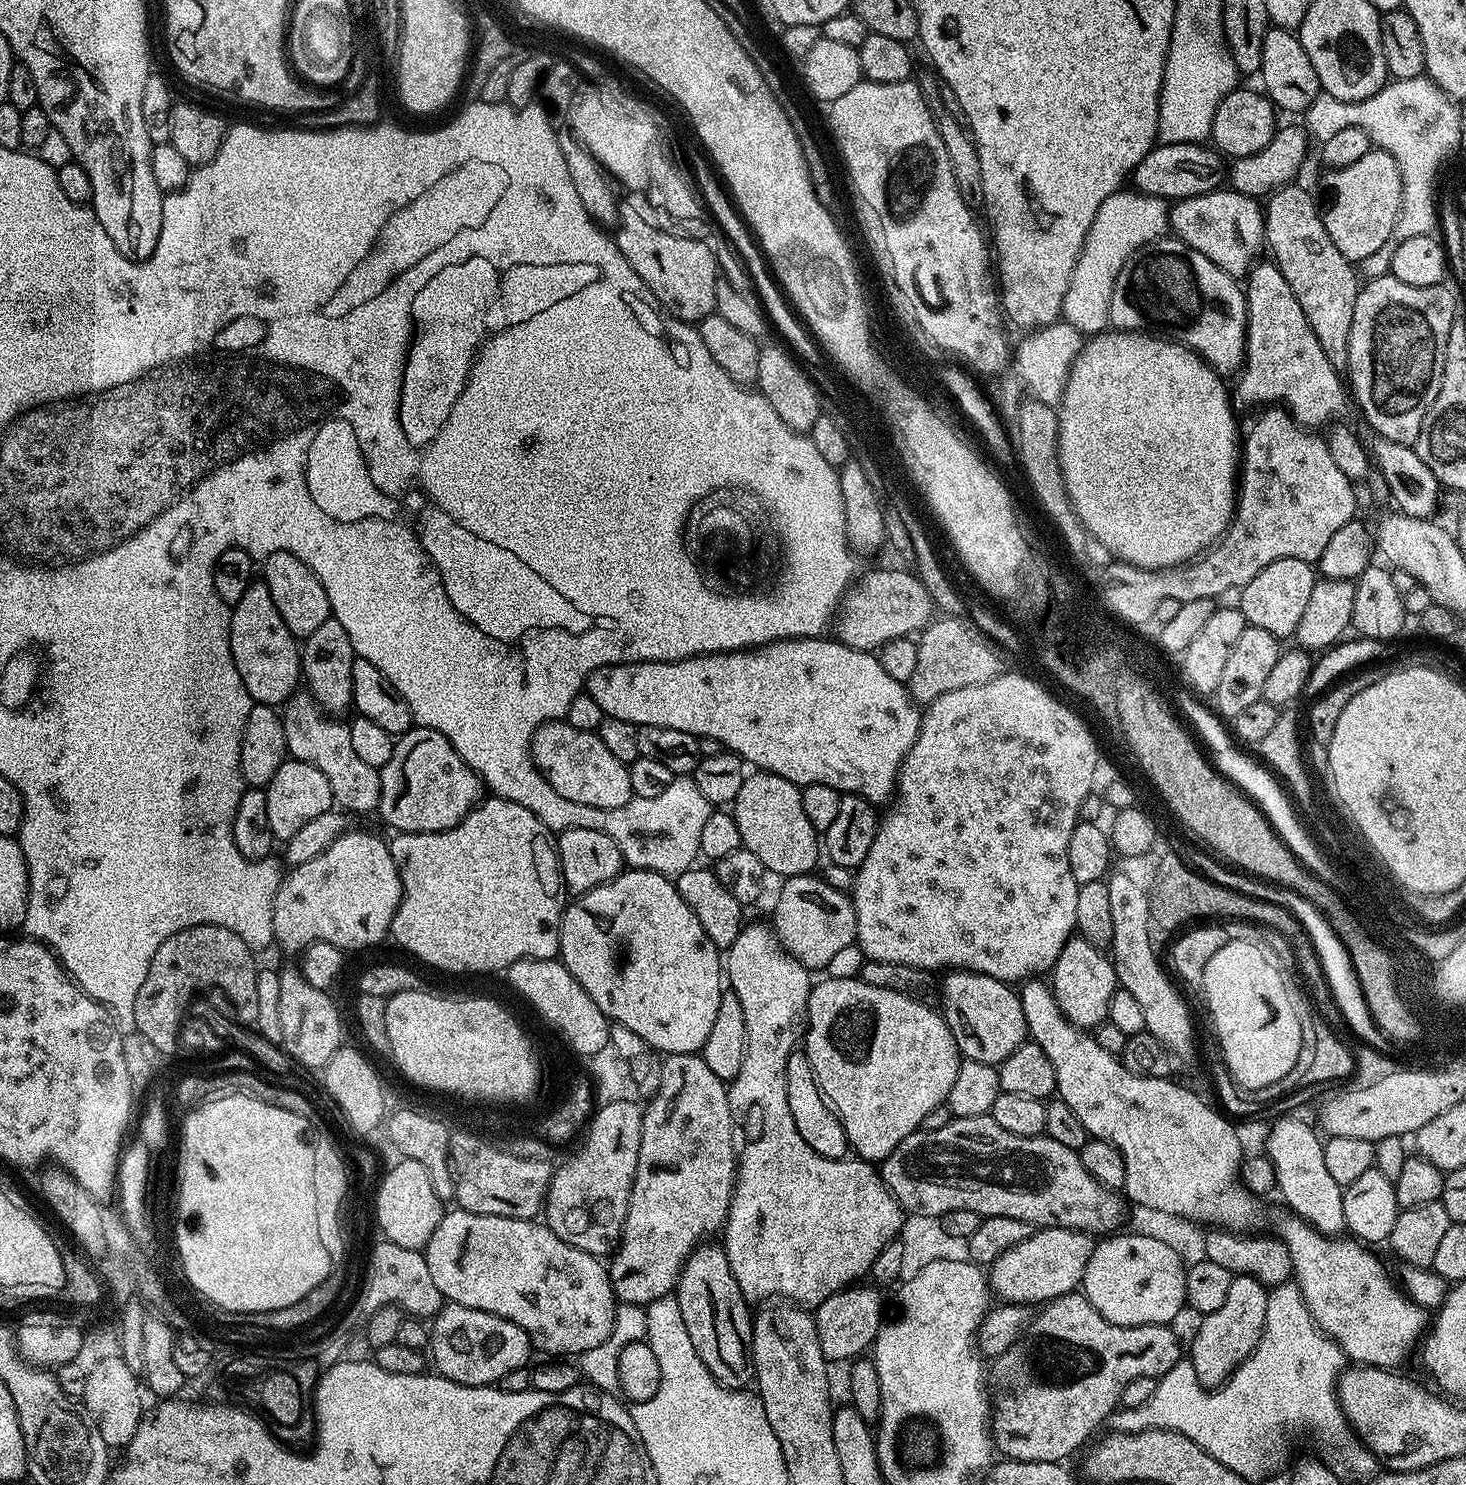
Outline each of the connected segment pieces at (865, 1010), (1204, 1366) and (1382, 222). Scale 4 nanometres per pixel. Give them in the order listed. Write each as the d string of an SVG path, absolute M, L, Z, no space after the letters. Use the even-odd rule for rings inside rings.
M858 978L813 983L808 999L808 1019L802 1036L802 1049L808 1056L817 1086L831 1111L844 1127L849 1149L859 1159L882 1162L912 1132L923 1125L926 1114L947 1101L954 1078L960 1069L960 1047L950 1034L943 1015L914 996L903 996L894 990L866 986Z
M1233 1276L1226 1302L1218 1310L1207 1313L1192 1336L1190 1359L1194 1374L1204 1388L1219 1388L1231 1378L1232 1371L1258 1346L1266 1326L1266 1302L1269 1289L1249 1276Z
M1373 150L1350 166L1325 171L1320 180L1324 195L1322 222L1334 245L1351 262L1363 262L1370 254L1378 254L1392 240L1392 231L1402 210L1402 174L1398 162L1388 152Z

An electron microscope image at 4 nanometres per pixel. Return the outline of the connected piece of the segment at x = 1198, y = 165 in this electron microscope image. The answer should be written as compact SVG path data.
M1157 143L1155 148L1148 151L1146 158L1142 158L1142 162L1138 162L1138 166L1131 174L1131 183L1136 183L1133 184L1135 191L1144 192L1148 196L1156 196L1159 200L1169 202L1217 191L1222 184L1221 157L1211 147L1208 147L1209 149L1204 147L1208 146L1203 146L1201 143Z

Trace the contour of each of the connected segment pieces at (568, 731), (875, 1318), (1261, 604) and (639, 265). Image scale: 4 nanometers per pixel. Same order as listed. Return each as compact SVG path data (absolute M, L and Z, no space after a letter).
M549 720L534 734L532 760L547 776L550 786L554 786L562 798L570 798L570 802L591 808L623 810L634 799L629 765L618 762L618 758L614 758L614 754L602 746L597 733L574 730L574 726L564 720Z
M849 1286L840 1292L836 1292L830 1298L826 1298L814 1309L814 1319L818 1330L818 1342L822 1346L822 1354L825 1360L851 1361L860 1358L864 1352L876 1343L876 1335L885 1315L884 1304L880 1296L875 1292L877 1289L860 1288L861 1286Z
M1278 558L1278 562L1270 562L1266 570L1258 570L1258 574L1254 574L1254 578L1250 578L1250 582L1246 582L1246 586L1239 589L1238 607L1249 624L1259 626L1262 630L1270 630L1270 634L1281 638L1295 637L1298 622L1302 622L1302 613L1306 611L1306 606L1310 602L1310 590L1314 590L1317 579L1317 569L1309 561L1298 558Z
M621 203L618 208L618 223L614 228L618 250L630 262L634 274L646 282L646 286L658 298L665 312L678 320L699 322L716 311L716 256L712 248L700 238L675 236L663 227L651 224L640 217L632 204Z

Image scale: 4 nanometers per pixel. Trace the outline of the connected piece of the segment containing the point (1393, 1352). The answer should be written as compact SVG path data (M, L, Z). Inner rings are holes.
M1285 1214L1276 1224L1275 1235L1290 1250L1290 1262L1295 1284L1300 1287L1302 1298L1314 1318L1314 1322L1329 1338L1343 1349L1349 1361L1369 1368L1395 1369L1421 1343L1430 1324L1430 1316L1425 1309L1415 1304L1398 1287L1397 1281L1388 1273L1388 1268L1375 1256L1371 1247L1355 1239L1333 1238L1299 1216Z

